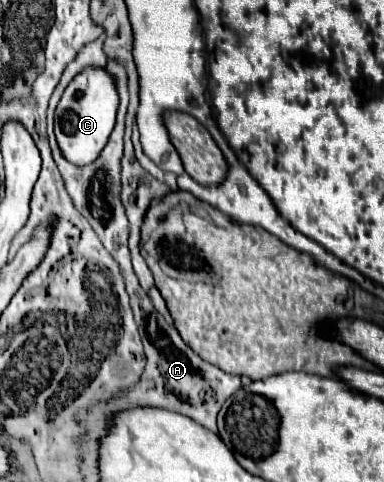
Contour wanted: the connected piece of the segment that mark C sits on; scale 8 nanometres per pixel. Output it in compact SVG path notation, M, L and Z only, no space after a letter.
M89 67L69 83L55 109L55 137L61 155L69 163L77 167L91 165L101 155L101 149L105 147L115 125L117 105L119 97L115 91L115 83L105 69Z

